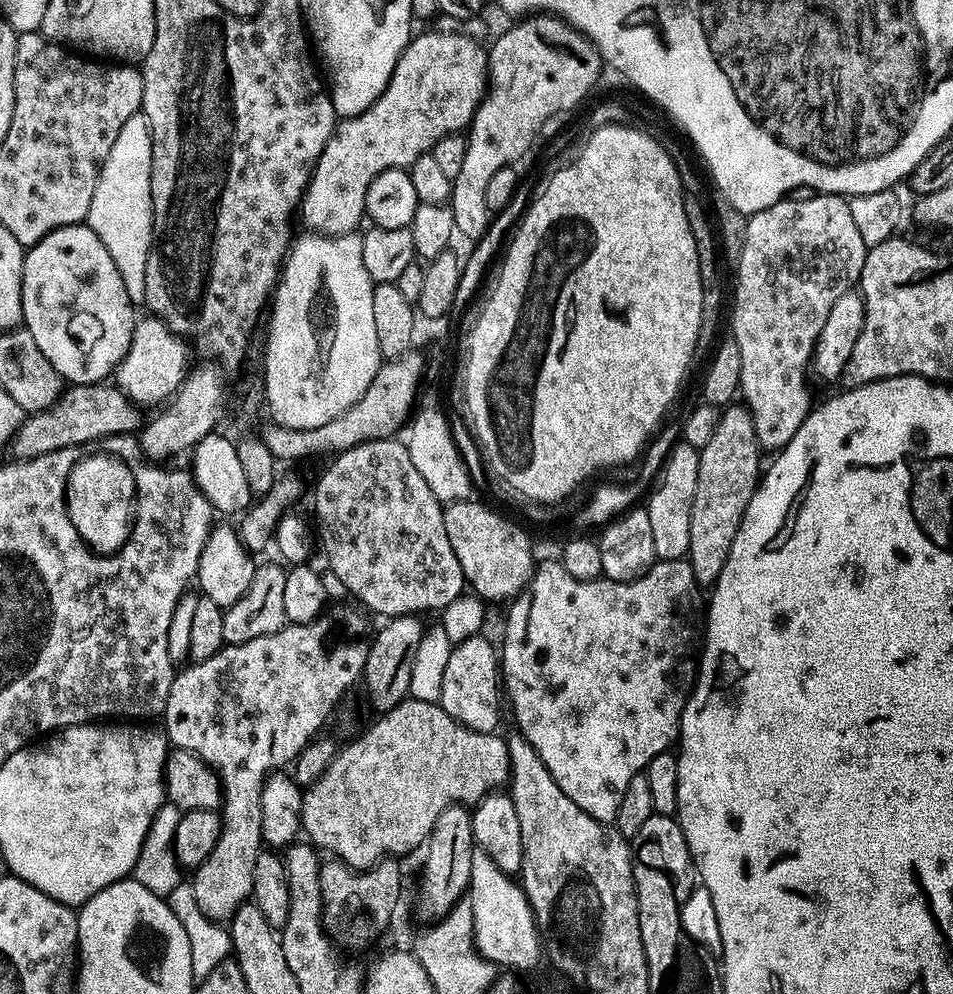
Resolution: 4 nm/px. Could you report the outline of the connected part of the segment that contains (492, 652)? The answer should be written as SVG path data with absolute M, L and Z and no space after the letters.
M477 634L457 640L453 643L450 659L446 662L446 670L442 673L442 690L440 691L439 704L450 718L454 718L462 726L475 732L496 732L500 724L500 700L502 704L502 664L498 659L498 648L484 637Z

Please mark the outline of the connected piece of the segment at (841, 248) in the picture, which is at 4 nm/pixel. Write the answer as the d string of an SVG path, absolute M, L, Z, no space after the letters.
M831 194L809 196L812 196L809 200L785 198L766 210L751 213L747 217L746 242L740 264L734 268L736 301L732 304L730 336L736 341L738 354L742 354L739 395L754 418L754 434L764 450L785 448L812 411L814 399L808 389L808 380L818 334L834 302L857 287L869 250L869 245L862 242L862 233L850 215L845 197Z

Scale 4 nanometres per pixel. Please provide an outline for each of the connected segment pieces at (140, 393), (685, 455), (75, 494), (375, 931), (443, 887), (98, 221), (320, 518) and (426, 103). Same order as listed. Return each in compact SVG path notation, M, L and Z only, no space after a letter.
M155 318L147 319L137 319L136 328L132 331L130 346L124 357L120 359L119 366L116 367L114 383L137 406L145 406L144 404L160 406L176 395L180 383L190 371L189 345L175 332L170 331L162 321Z
M678 442L662 464L664 477L646 500L650 514L650 531L654 537L657 560L683 560L690 546L690 506L694 506L694 486L698 482L699 451L694 446Z
M97 452L90 454L90 456L81 457L81 460L75 464L74 470L71 471L68 479L67 494L65 496L68 517L85 544L93 546L97 555L111 555L128 540L128 535L131 532L135 503L135 473L123 460L118 459L116 456Z
M335 858L321 863L324 931L331 936L333 944L341 949L364 948L391 926L392 915L400 904L400 864L399 859L382 858L373 868L357 870Z
M452 804L444 808L431 828L431 834L424 848L427 854L416 900L416 914L423 921L422 923L435 923L444 917L457 901L463 899L470 880L473 849L472 817L469 807Z
M143 114L131 116L126 126L118 130L118 139L110 146L106 162L100 167L100 177L94 186L94 202L90 202L89 228L102 238L118 274L122 274L122 283L126 285L126 294L130 294L133 305L143 305L146 294L146 258L150 258L152 245L152 191L150 174L152 173L152 135L148 129L148 120Z
M400 438L367 440L333 460L316 484L316 528L337 582L352 592L353 601L361 600L356 602L381 618L439 613L450 606L466 588L462 566L450 547L444 508L414 467L407 443Z
M424 32L413 35L404 47L404 53L396 60L394 74L378 97L362 114L345 116L332 131L326 150L316 163L308 190L300 201L299 219L304 219L305 229L326 236L345 236L347 232L359 229L360 219L365 219L366 190L370 182L382 170L412 167L412 163L422 155L431 153L435 144L444 136L463 133L472 123L480 101L488 90L488 53L485 45L463 36L460 32Z

